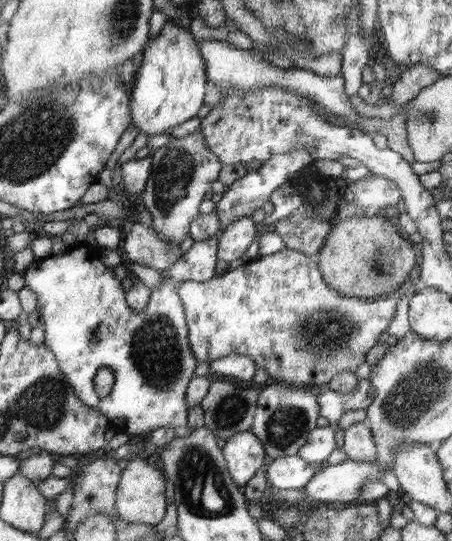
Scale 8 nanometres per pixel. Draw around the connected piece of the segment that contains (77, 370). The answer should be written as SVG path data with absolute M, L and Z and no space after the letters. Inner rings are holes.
M218 235L204 241L195 241L190 250L188 250L187 253L184 253L182 258L180 258L175 265L172 265L168 270L162 271L163 278L165 279L153 288L149 303L142 312L134 311L127 300L124 300L124 290L122 290L122 286L120 286L121 280L118 280L118 278L114 276L115 267L106 266L106 264L100 260L101 249L98 247L92 247L85 243L70 247L70 250L66 253L59 255L53 253L49 257L35 260L32 264L30 264L30 266L28 266L28 270L24 272L23 279L25 286L28 286L30 290L33 290L37 296L37 307L35 310L39 314L39 320L44 325L45 341L43 344L55 353L55 357L59 361L60 370L63 371L63 374L66 376L68 383L71 384L72 389L75 390L75 393L79 395L79 397L83 399L88 406L95 407L96 409L99 409L100 414L107 415L107 417L112 421L114 430L120 433L125 432L130 437L143 437L146 439L149 436L148 434L150 434L153 430L165 427L169 428L169 426L171 426L171 429L174 429L176 437L186 437L194 431L191 430L191 425L188 423L190 405L188 405L187 402L186 390L190 385L192 378L196 377L196 375L194 375L194 371L197 367L198 359L195 357L194 351L190 346L190 341L188 339L189 329L187 326L186 308L183 306L183 301L179 297L176 285L177 282L184 282L186 280L208 282L211 278L214 278L214 272L216 272L216 261L218 259L218 243ZM103 368L109 368L115 377L111 393L106 396L101 396L95 390L96 374L98 374L99 370Z

